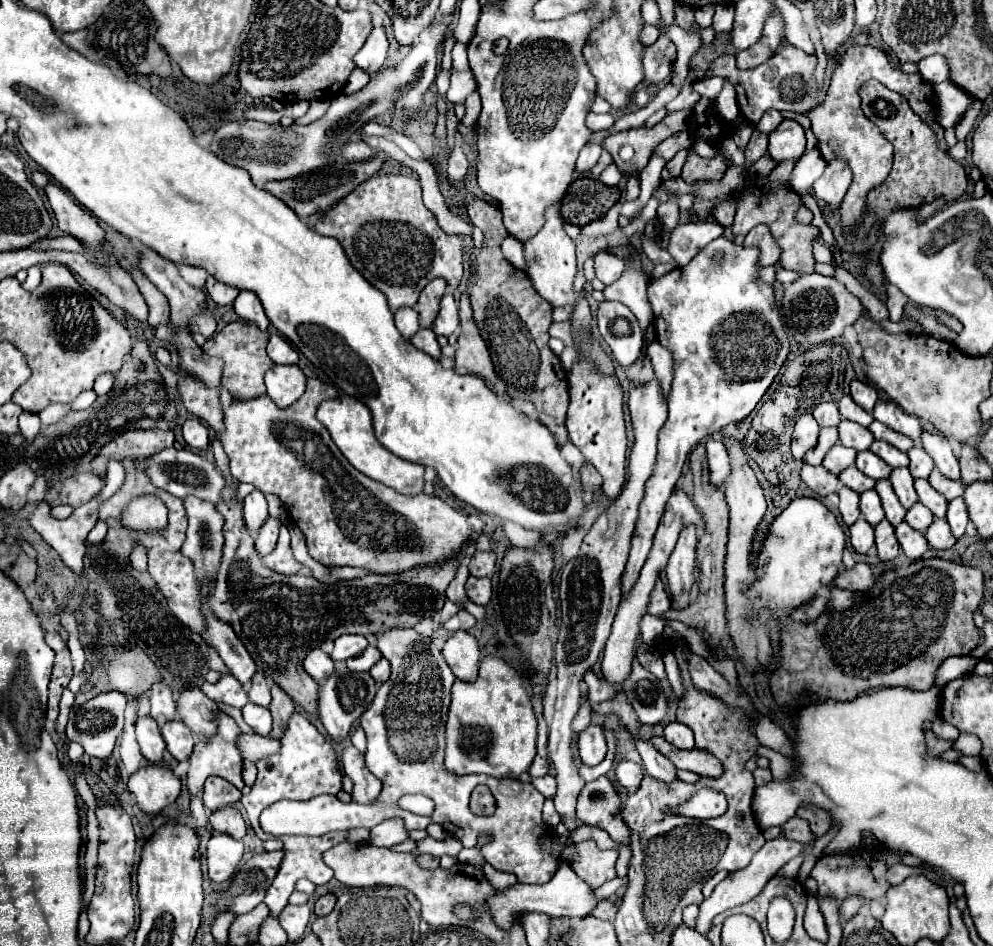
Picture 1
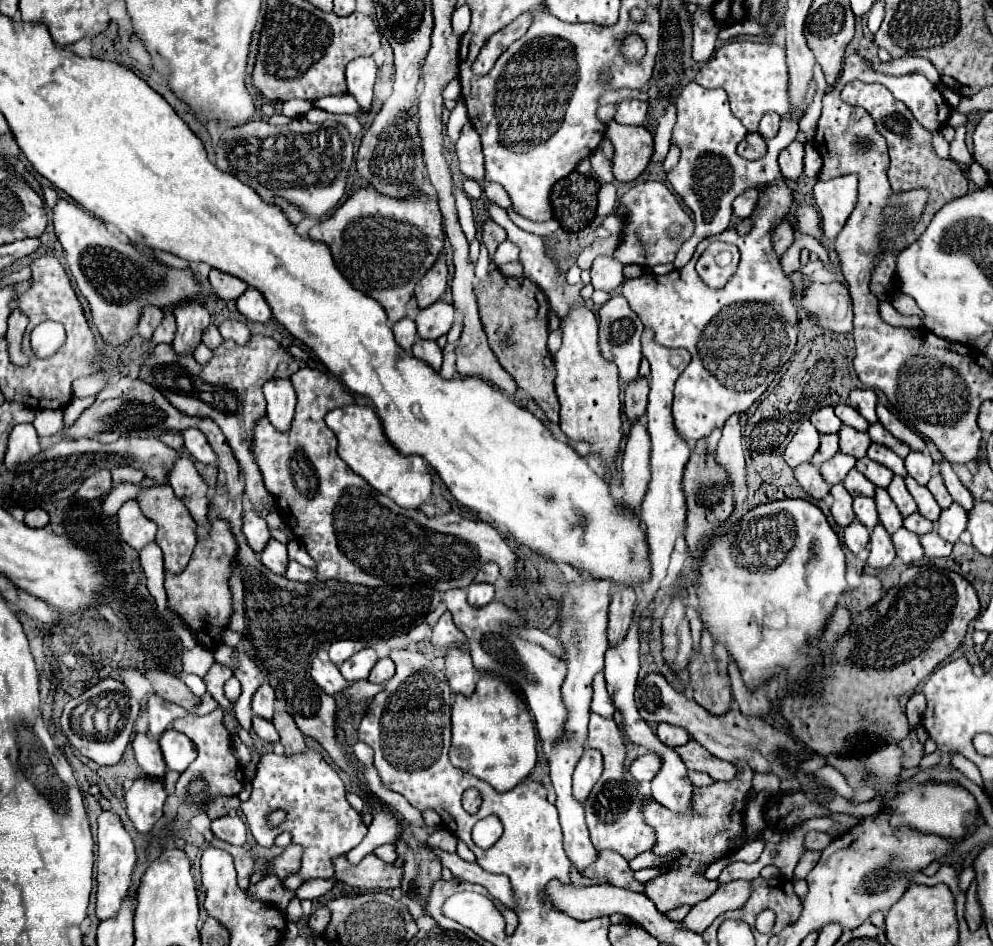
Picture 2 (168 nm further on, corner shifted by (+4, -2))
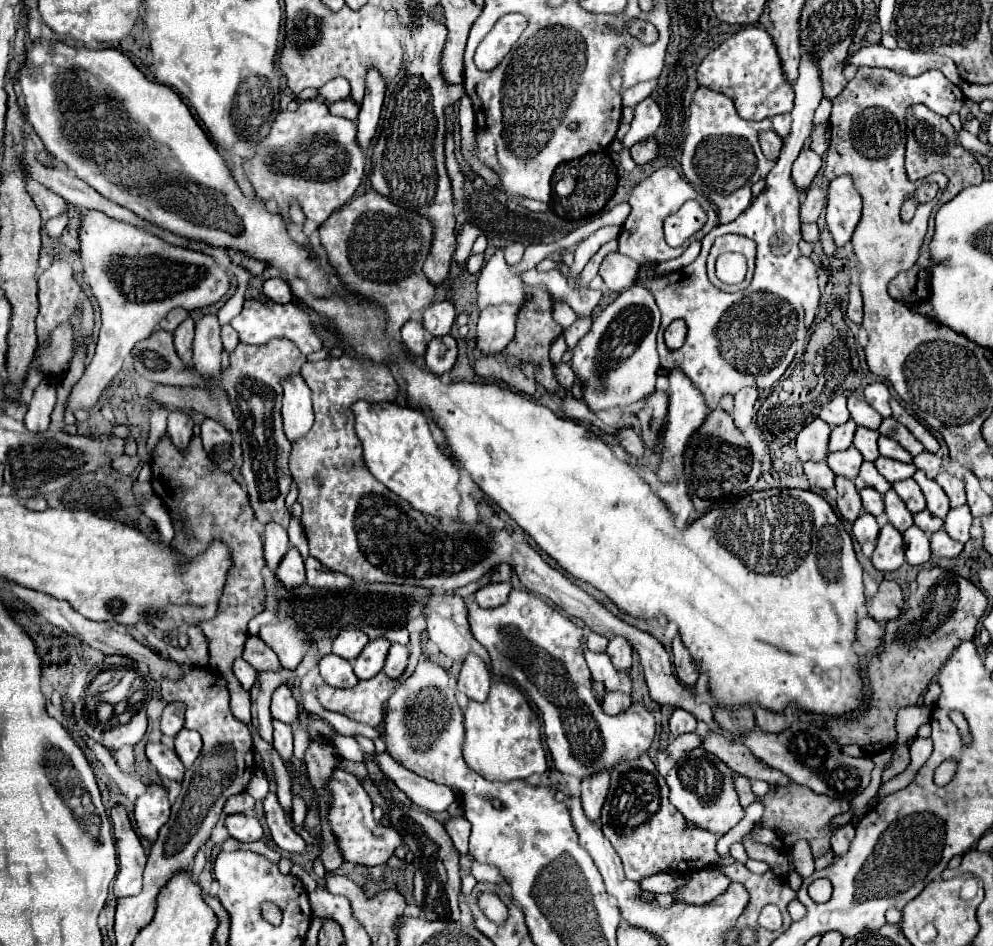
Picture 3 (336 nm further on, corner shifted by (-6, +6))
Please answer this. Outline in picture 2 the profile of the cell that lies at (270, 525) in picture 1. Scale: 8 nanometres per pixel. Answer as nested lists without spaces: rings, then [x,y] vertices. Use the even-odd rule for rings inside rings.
[[[269,540],[269,546],[259,554],[261,562],[273,572],[273,574],[285,574],[287,568],[287,546],[277,542],[277,540]]]

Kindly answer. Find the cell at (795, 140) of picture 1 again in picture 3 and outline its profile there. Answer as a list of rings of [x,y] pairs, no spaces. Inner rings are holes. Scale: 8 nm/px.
[[[803,148],[799,158],[793,164],[793,174],[791,176],[793,176],[795,186],[799,190],[805,190],[811,184],[811,180],[815,178],[819,168],[821,168],[821,156],[815,154],[811,148]]]

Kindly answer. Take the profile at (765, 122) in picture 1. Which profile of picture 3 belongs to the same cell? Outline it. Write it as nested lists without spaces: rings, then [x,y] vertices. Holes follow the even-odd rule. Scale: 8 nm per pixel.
[[[789,114],[773,116],[771,122],[773,122],[773,130],[775,130],[781,138],[785,138],[785,136],[789,134],[789,130],[791,130],[791,116],[789,116]]]

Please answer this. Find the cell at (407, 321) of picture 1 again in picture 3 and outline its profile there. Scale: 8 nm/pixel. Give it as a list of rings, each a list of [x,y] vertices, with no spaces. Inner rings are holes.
[[[409,320],[401,328],[401,340],[403,346],[413,354],[413,356],[423,356],[427,348],[427,334],[423,330],[423,324],[417,320]]]

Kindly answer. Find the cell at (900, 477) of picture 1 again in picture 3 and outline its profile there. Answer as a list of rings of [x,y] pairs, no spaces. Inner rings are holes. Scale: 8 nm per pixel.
[[[913,478],[893,482],[893,490],[899,494],[899,498],[905,502],[905,506],[907,506],[913,514],[925,510],[925,496],[923,496],[919,484],[917,484]]]

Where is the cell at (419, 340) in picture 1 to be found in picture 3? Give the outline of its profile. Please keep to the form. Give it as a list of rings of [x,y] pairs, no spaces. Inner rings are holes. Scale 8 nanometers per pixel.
[[[435,336],[429,340],[425,362],[433,374],[441,376],[443,372],[451,370],[455,360],[457,360],[457,342],[453,336]]]

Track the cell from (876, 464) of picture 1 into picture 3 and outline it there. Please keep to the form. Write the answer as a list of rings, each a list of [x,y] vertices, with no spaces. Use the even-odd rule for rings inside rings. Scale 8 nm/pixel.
[[[879,456],[875,462],[875,468],[879,470],[879,474],[883,474],[883,478],[887,478],[889,484],[897,482],[897,480],[905,480],[911,478],[915,474],[915,464],[903,464],[885,456]]]

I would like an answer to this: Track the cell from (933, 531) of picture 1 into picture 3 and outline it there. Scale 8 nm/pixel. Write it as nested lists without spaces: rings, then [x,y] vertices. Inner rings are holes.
[[[943,528],[931,536],[931,550],[939,558],[955,558],[961,554],[963,544],[955,542]]]

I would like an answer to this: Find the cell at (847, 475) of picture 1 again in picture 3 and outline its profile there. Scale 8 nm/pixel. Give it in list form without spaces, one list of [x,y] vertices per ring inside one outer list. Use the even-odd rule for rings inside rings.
[[[863,462],[861,470],[859,470],[859,476],[855,478],[855,486],[857,486],[859,490],[871,486],[871,488],[875,488],[875,490],[881,492],[881,494],[885,494],[885,492],[891,488],[891,484],[877,472],[877,468],[875,468],[871,462]]]

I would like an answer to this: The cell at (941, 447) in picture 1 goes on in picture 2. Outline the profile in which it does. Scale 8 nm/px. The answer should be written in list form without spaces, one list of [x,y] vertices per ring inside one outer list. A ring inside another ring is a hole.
[[[945,462],[945,464],[941,464],[941,472],[943,472],[943,480],[945,480],[945,486],[947,486],[947,490],[949,490],[949,494],[951,494],[951,498],[953,498],[953,502],[957,502],[959,506],[963,506],[967,512],[973,508],[973,496],[971,496],[971,492],[959,482],[959,478],[957,478],[957,474],[953,472],[953,468],[951,468],[951,464],[949,462]]]

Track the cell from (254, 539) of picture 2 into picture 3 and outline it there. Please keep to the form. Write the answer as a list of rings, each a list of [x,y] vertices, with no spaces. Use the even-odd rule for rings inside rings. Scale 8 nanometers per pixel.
[[[267,524],[261,532],[263,538],[263,550],[265,550],[265,560],[267,566],[271,570],[277,568],[277,564],[281,562],[281,558],[285,556],[285,552],[289,550],[289,538],[287,538],[287,530],[281,528],[279,524]]]

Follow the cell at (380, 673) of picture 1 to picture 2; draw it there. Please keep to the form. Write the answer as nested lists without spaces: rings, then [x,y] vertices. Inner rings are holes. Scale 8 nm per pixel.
[[[381,658],[373,670],[371,670],[371,676],[369,676],[369,682],[387,682],[391,676],[395,674],[395,664],[391,658]]]

